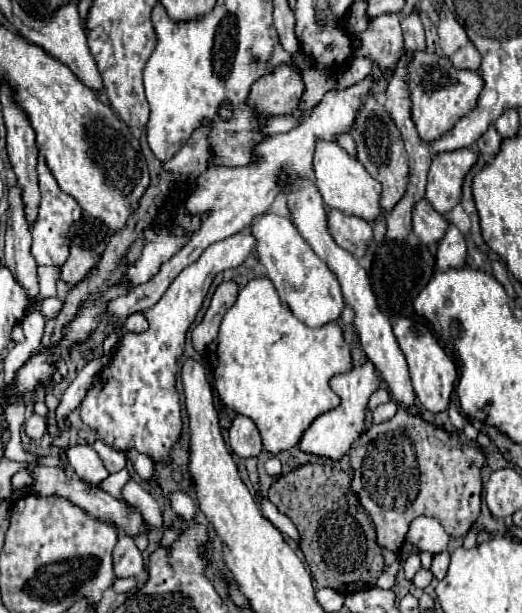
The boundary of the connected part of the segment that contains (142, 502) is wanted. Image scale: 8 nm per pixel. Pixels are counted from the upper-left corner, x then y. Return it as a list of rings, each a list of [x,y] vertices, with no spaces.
[[[130,480],[130,483],[126,483],[122,495],[124,495],[124,499],[126,499],[130,505],[134,505],[134,507],[142,513],[142,517],[144,517],[144,521],[146,521],[148,525],[152,525],[152,527],[162,527],[162,513],[160,513],[160,507],[158,507],[156,499],[141,487],[139,483]]]

